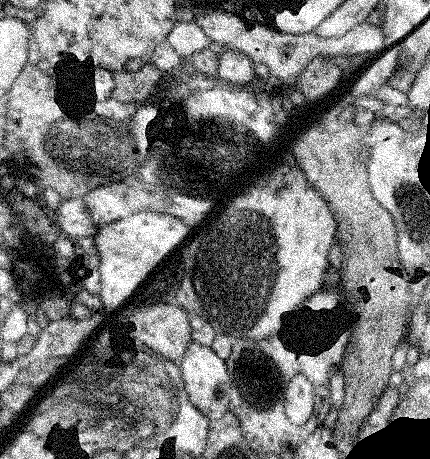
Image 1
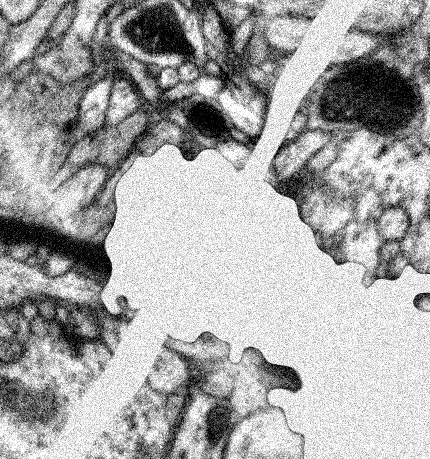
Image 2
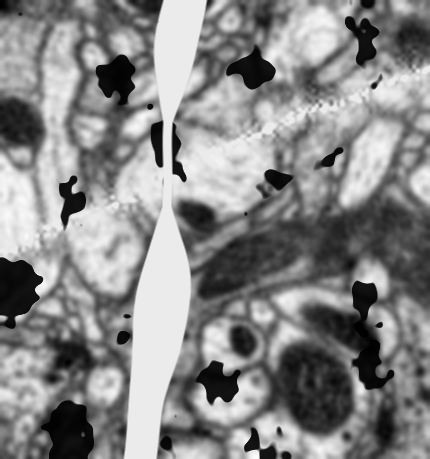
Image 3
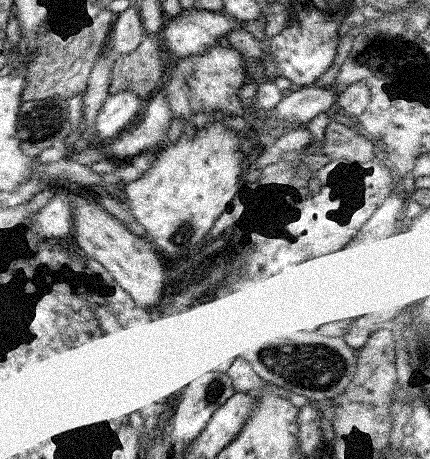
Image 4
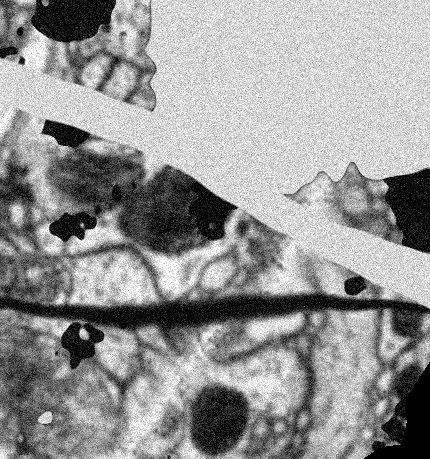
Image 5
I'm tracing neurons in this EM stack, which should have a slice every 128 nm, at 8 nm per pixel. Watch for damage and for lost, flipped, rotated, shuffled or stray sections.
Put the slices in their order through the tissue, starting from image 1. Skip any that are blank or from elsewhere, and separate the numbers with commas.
1, 5, 2, 4, 3

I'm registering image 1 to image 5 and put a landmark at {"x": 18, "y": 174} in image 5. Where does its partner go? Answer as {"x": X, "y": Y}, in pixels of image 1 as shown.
{"x": 27, "y": 147}

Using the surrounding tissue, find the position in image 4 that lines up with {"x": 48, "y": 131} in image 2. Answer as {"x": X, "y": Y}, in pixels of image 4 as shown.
{"x": 92, "y": 55}

